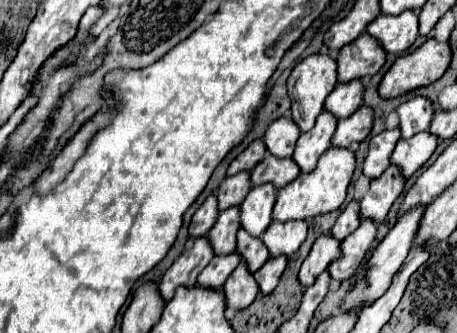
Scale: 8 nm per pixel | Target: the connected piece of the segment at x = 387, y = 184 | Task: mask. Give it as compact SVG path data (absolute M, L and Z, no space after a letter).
M390 166L380 178L370 180L370 190L360 200L360 220L372 220L380 224L402 190L404 178L400 178L400 172Z

